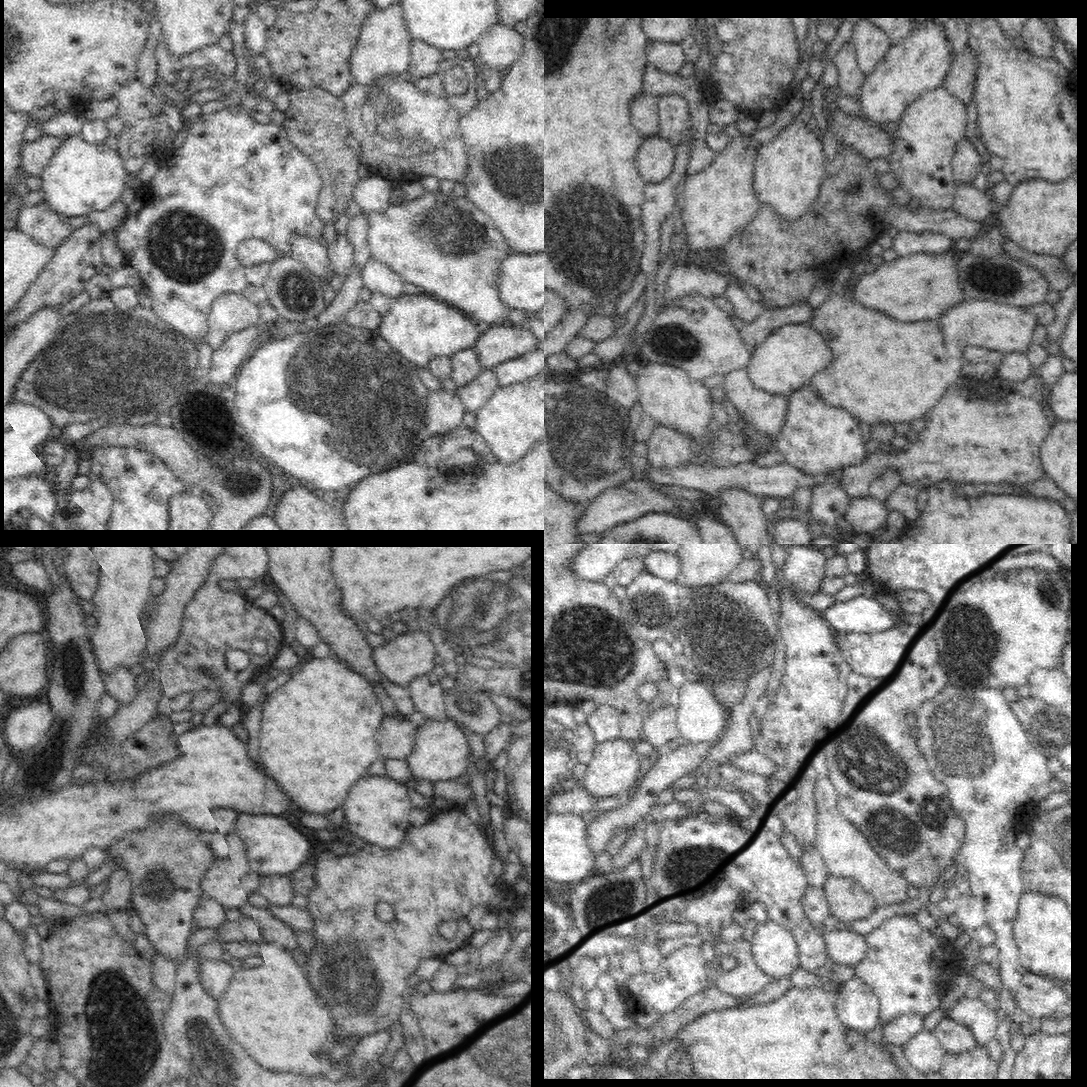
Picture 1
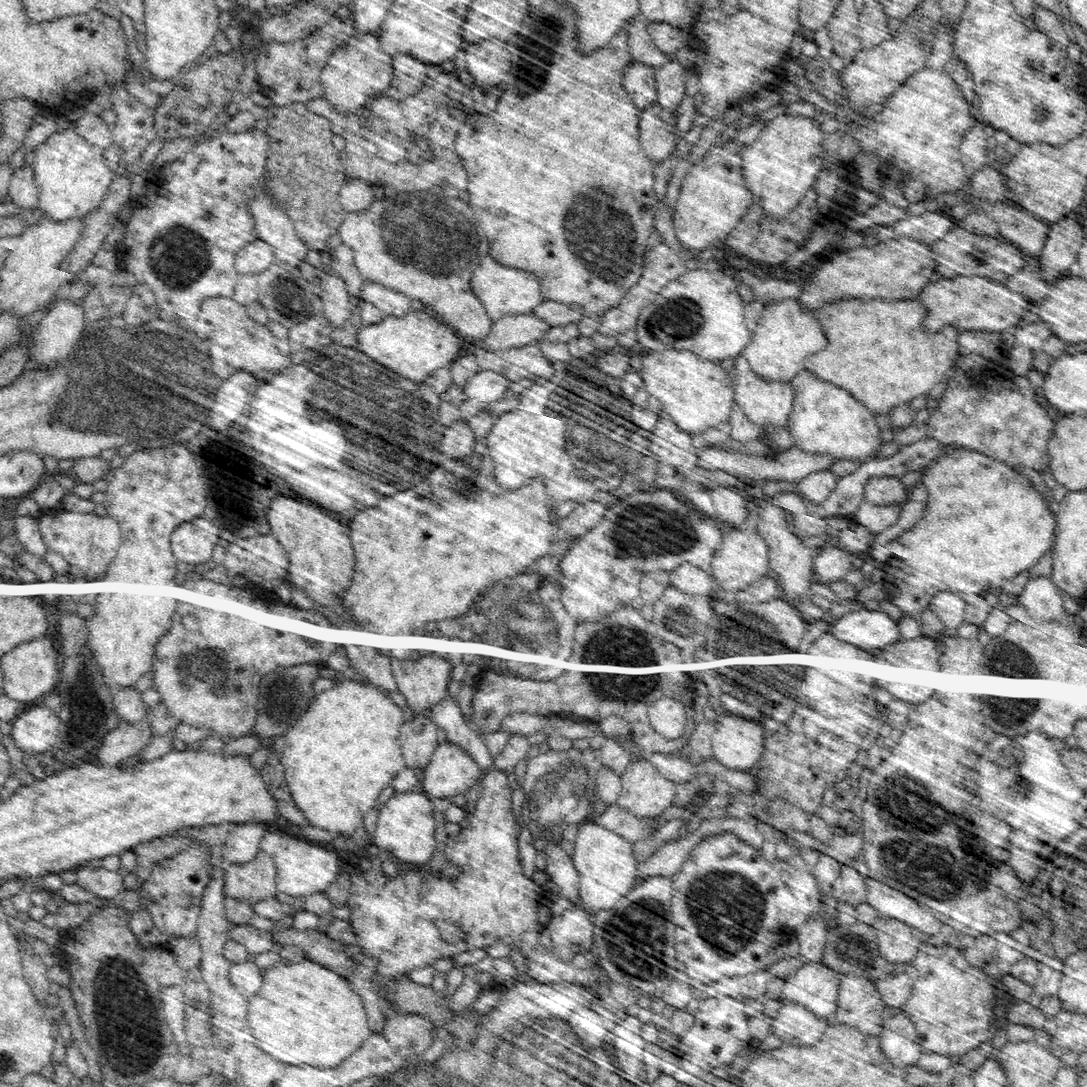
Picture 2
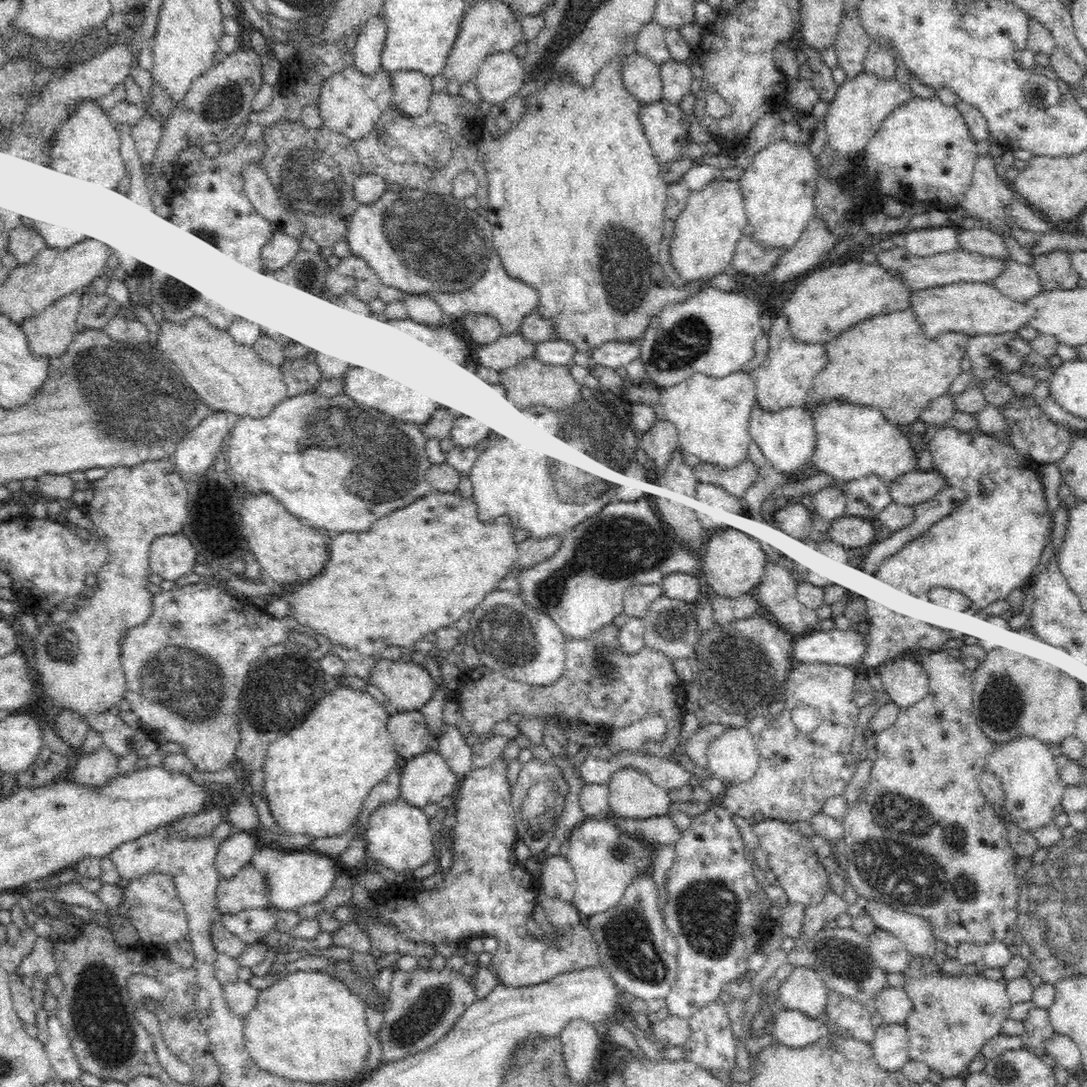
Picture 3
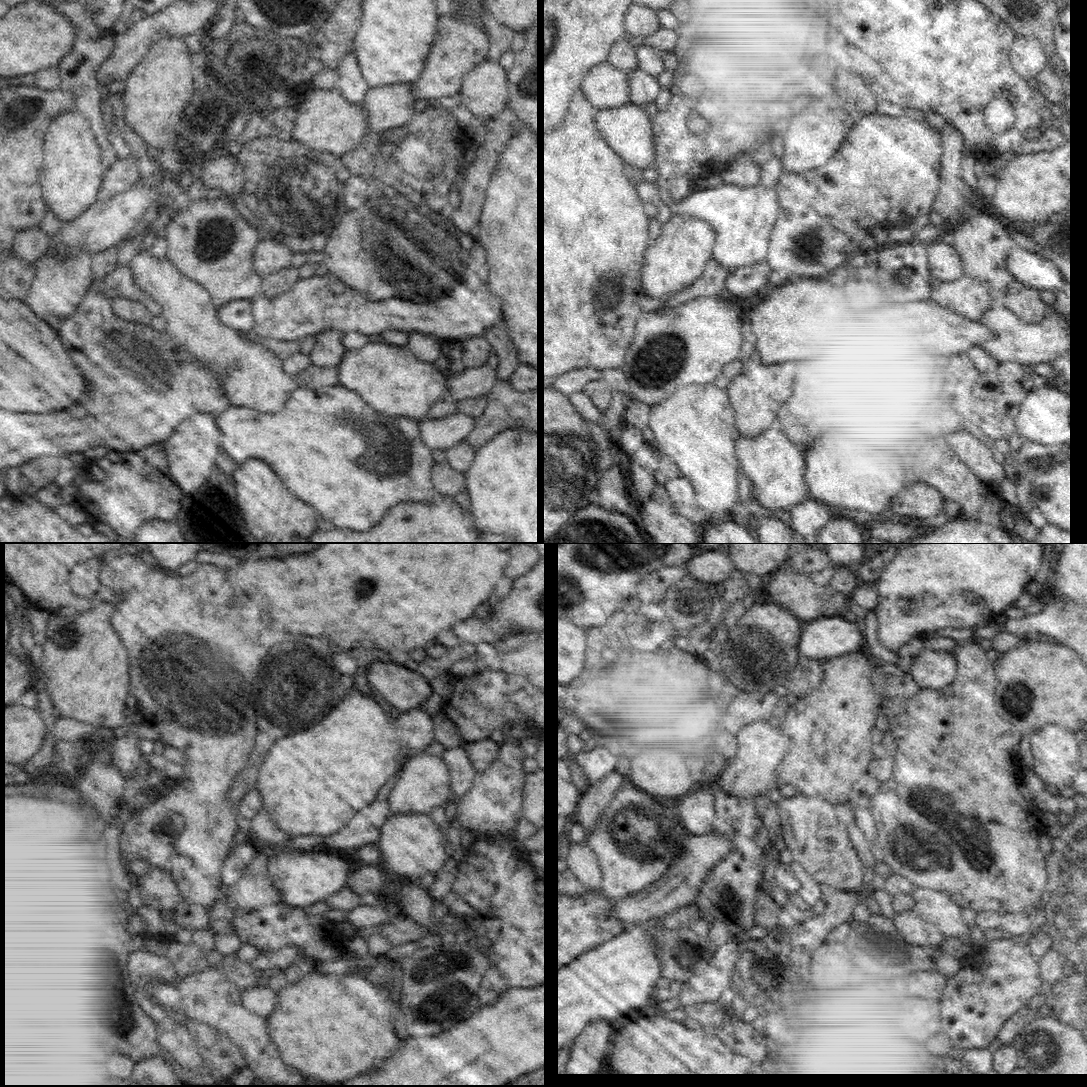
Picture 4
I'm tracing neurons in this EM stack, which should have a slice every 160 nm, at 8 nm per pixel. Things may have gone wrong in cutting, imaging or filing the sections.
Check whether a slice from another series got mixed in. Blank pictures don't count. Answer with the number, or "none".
none

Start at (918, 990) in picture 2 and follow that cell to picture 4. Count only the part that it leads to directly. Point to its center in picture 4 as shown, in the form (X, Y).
(997, 980)

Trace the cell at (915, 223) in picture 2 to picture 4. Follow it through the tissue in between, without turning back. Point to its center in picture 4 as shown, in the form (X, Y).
(903, 272)

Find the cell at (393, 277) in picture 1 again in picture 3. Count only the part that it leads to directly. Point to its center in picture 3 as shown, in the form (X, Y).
(419, 308)

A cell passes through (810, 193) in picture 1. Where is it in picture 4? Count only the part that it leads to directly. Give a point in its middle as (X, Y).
(743, 217)

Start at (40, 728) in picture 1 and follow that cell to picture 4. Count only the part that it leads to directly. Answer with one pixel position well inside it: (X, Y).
(15, 733)

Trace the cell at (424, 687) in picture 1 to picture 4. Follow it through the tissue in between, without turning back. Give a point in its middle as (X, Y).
(461, 772)

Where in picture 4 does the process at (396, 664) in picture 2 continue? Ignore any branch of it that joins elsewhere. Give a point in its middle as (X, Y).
(405, 690)

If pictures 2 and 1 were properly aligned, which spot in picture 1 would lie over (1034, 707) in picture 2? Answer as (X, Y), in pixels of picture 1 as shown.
(996, 669)

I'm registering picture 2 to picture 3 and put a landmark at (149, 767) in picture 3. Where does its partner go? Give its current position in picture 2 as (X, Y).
(164, 765)

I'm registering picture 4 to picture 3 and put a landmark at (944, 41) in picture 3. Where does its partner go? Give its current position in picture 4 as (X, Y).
(925, 45)

